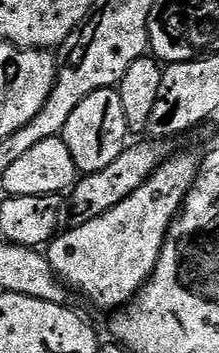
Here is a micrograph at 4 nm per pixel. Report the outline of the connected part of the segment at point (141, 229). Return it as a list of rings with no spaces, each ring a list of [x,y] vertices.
[[[178,153],[168,157],[166,163],[159,167],[145,184],[137,187],[133,195],[129,195],[129,199],[117,203],[117,207],[105,211],[105,215],[97,219],[71,227],[68,233],[60,232],[46,246],[45,256],[55,276],[68,286],[75,285],[76,291],[81,296],[88,297],[97,308],[115,311],[134,302],[139,290],[157,267],[157,259],[161,255],[161,247],[165,243],[169,227],[183,208],[183,200],[193,187],[201,164],[200,154]]]

